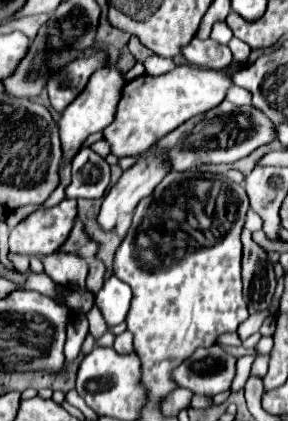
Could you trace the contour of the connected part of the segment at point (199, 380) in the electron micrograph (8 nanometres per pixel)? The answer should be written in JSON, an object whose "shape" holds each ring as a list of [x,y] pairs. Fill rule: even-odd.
{"shape":[[[220,346],[200,348],[186,362],[182,362],[172,378],[178,386],[192,390],[194,394],[218,394],[232,386],[236,376],[236,358]]]}

